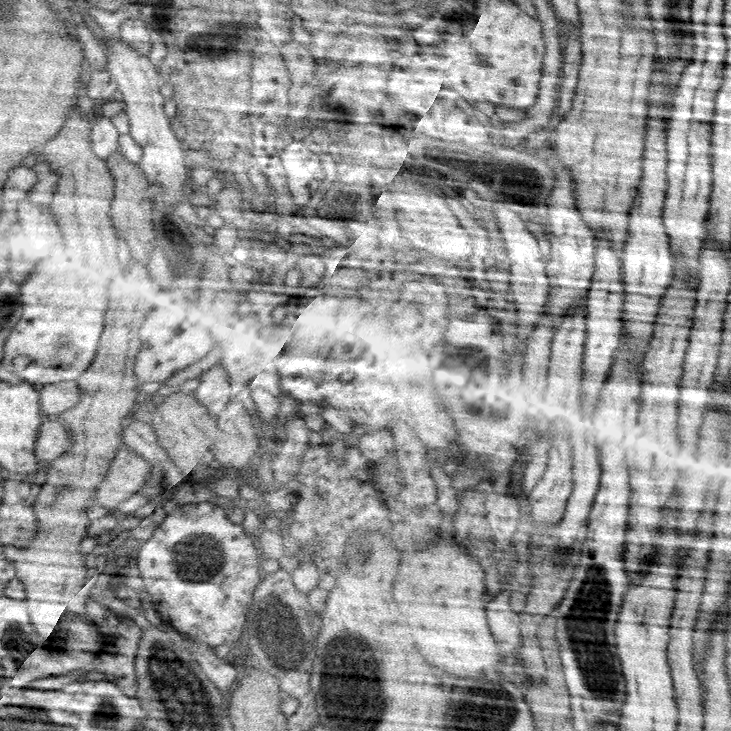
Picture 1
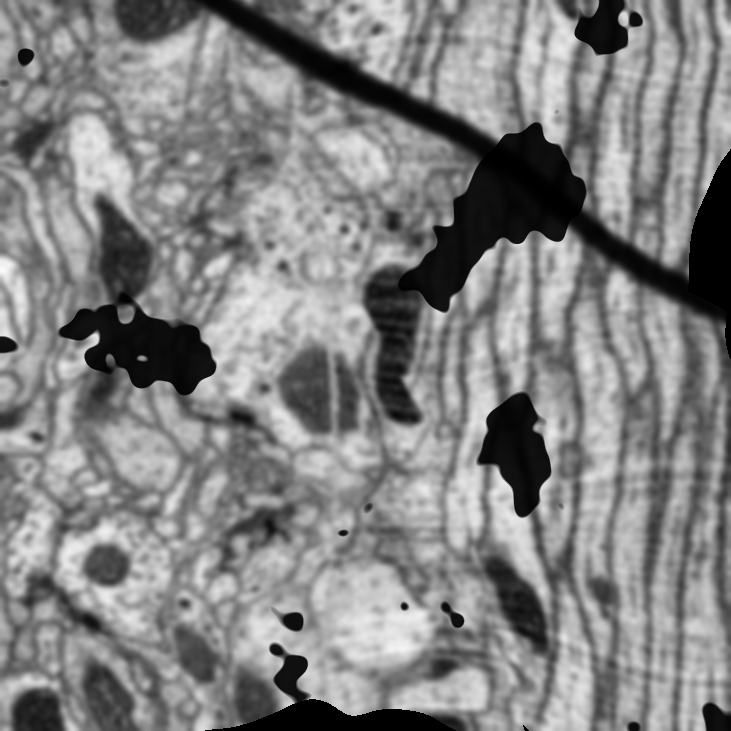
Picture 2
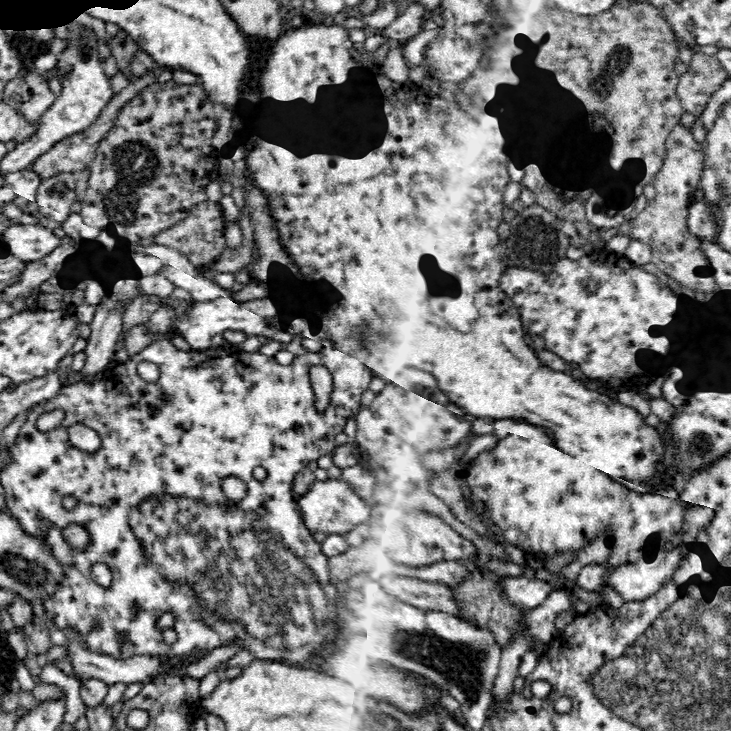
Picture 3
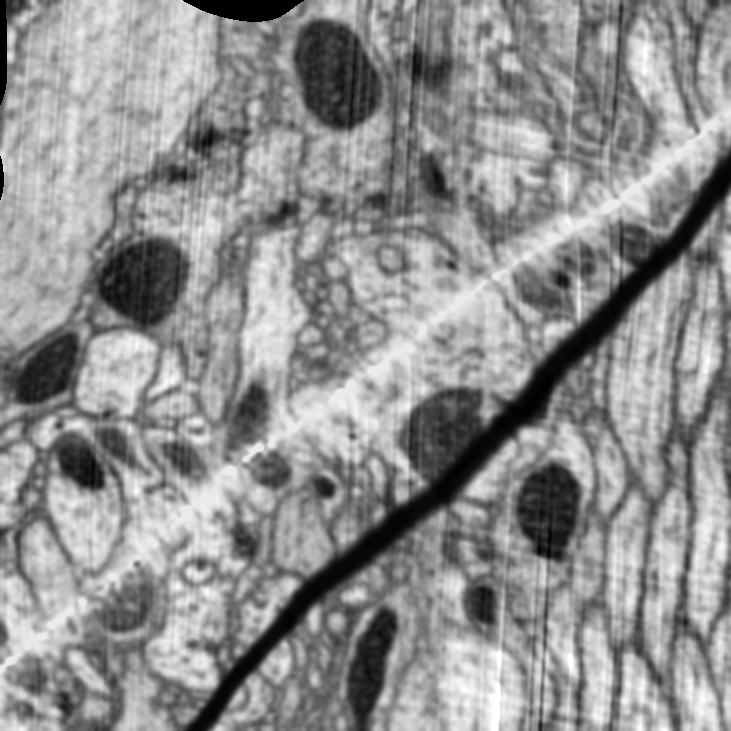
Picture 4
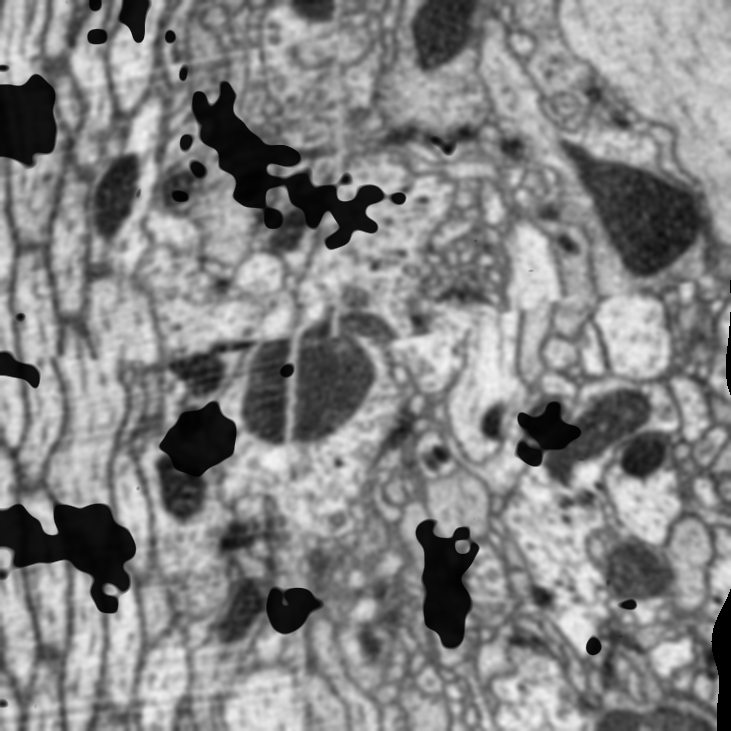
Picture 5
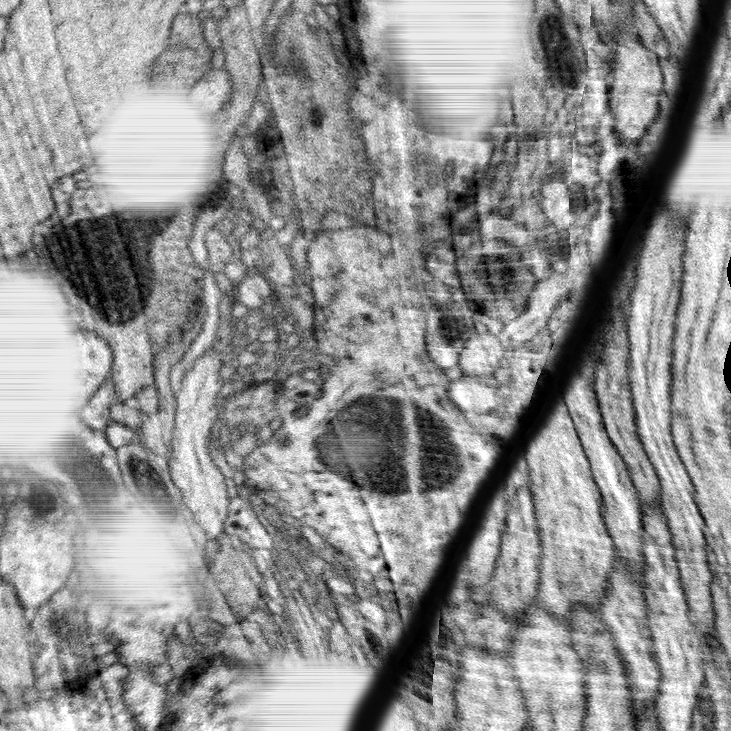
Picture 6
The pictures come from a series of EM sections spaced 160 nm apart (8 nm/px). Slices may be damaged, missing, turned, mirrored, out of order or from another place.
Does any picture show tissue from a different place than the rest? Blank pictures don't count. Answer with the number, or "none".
3

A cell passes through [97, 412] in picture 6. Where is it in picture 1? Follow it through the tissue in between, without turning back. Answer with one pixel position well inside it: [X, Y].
[40, 229]

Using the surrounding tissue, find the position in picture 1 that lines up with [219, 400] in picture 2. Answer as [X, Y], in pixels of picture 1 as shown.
[295, 396]

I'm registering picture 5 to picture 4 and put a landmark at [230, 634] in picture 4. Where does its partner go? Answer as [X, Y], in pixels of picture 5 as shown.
[538, 583]

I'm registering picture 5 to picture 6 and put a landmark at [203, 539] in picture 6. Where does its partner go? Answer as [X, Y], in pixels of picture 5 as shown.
[481, 493]

